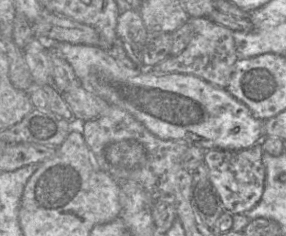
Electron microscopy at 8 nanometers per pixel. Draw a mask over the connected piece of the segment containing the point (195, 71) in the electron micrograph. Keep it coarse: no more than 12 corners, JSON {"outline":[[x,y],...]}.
{"outline":[[190,18],[180,54],[150,69],[226,88],[239,60],[233,31]]}

